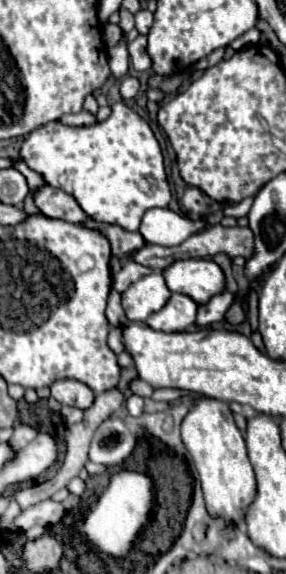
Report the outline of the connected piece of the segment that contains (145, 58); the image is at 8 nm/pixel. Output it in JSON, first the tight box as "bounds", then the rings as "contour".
{"bounds":[129,35,153,71],"contour":[[[139,35],[135,41],[129,43],[129,57],[131,57],[131,63],[137,71],[147,71],[151,69],[153,61],[151,61],[151,55],[147,51],[147,37],[145,35]]]}

